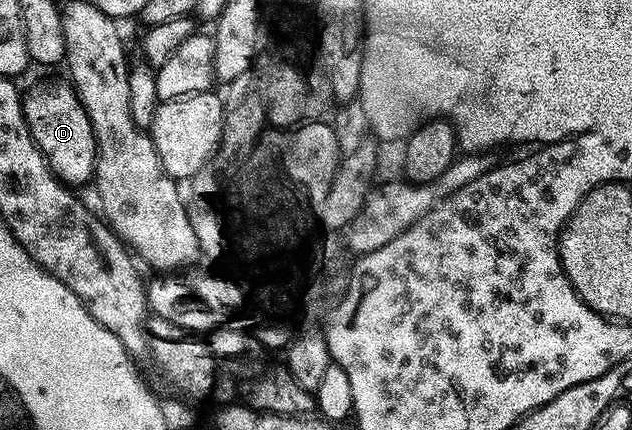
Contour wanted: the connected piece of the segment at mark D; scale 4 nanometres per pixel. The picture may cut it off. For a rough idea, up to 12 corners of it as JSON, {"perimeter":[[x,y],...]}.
{"perimeter":[[68,82],[24,92],[29,136],[66,185],[97,169],[95,133]]}

